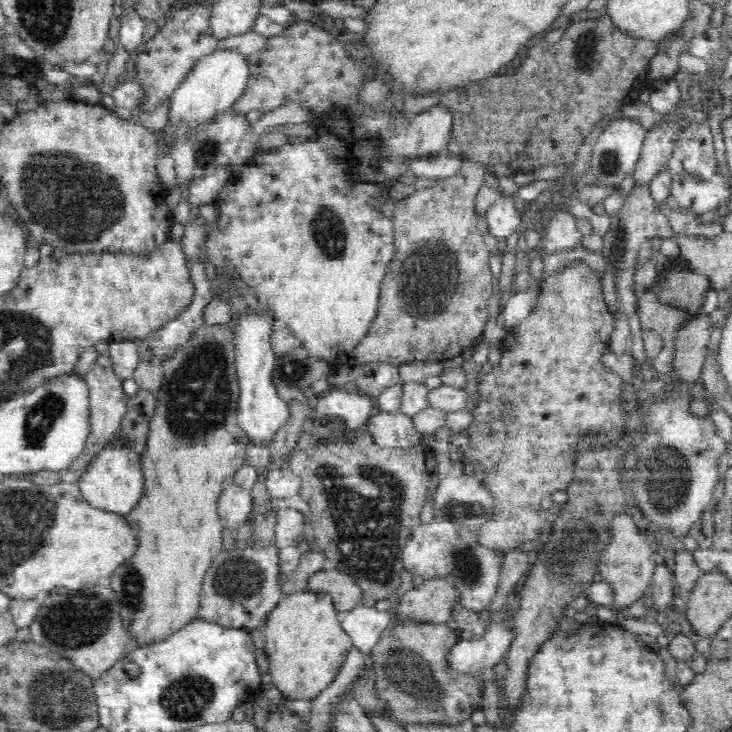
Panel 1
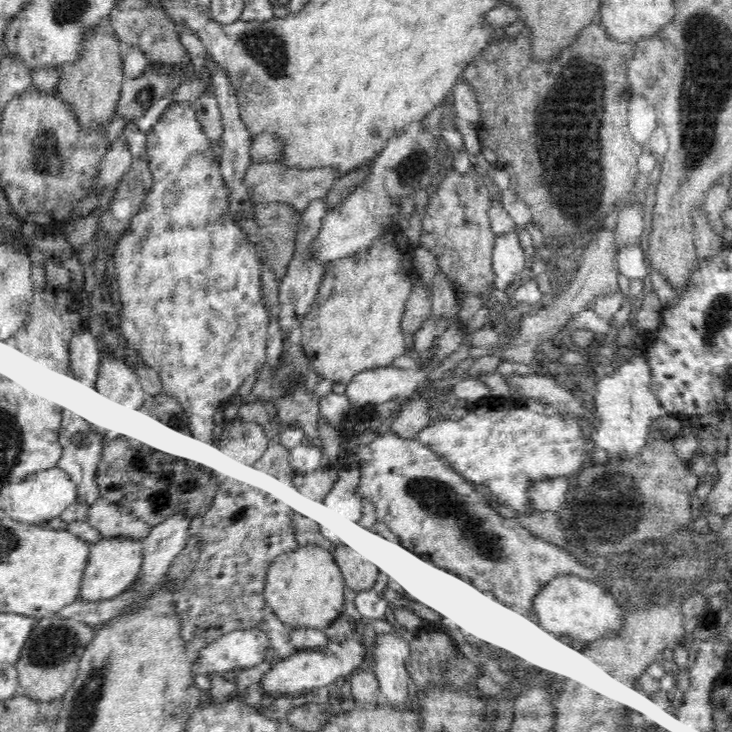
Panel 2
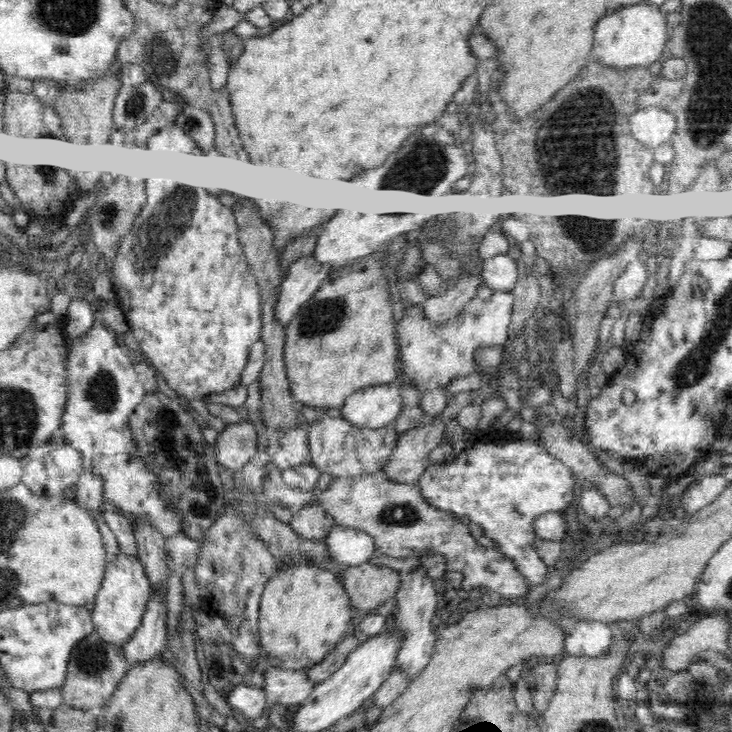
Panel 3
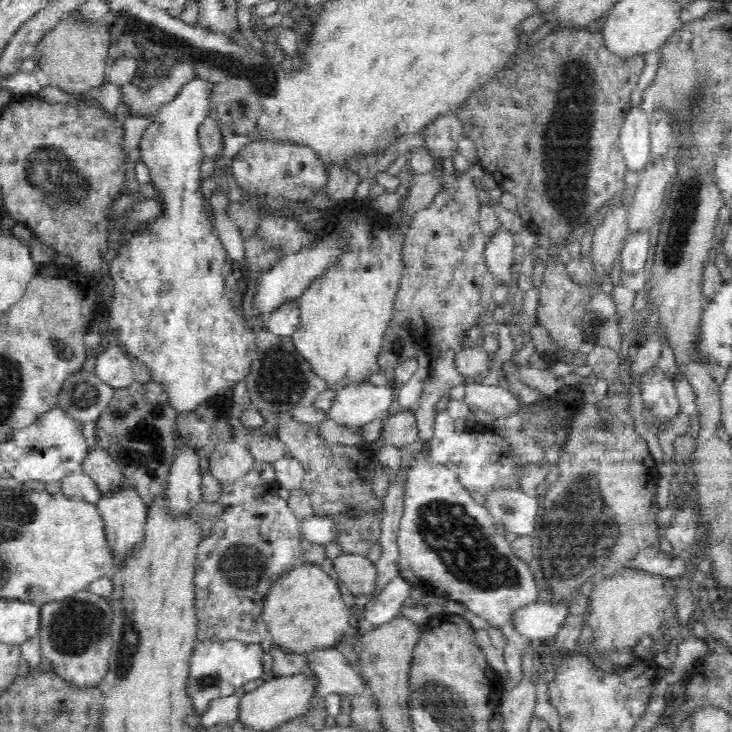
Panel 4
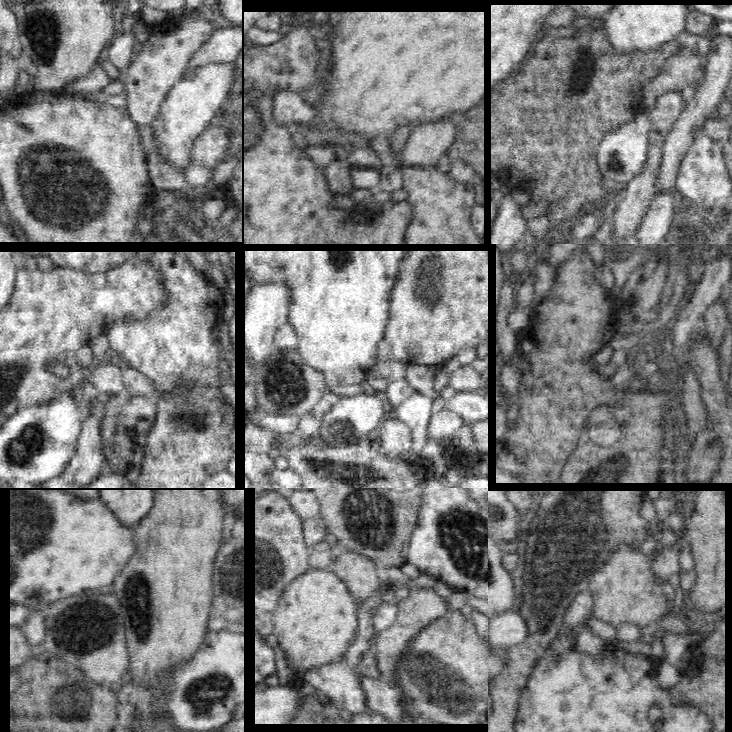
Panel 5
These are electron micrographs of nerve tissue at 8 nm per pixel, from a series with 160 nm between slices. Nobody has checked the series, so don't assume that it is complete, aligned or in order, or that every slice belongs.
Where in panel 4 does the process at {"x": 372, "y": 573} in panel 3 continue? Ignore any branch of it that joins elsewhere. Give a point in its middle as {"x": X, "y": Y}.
{"x": 357, "y": 572}

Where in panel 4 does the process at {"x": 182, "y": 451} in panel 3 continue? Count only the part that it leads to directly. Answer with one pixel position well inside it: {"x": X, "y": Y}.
{"x": 140, "y": 429}

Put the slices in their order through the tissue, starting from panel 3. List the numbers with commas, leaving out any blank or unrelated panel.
3, 2, 4, 5, 1

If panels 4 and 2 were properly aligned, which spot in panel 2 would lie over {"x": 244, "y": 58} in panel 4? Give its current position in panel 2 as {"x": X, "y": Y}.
{"x": 256, "y": 40}

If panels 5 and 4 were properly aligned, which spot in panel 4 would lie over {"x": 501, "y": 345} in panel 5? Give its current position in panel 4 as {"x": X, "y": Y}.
{"x": 493, "y": 351}

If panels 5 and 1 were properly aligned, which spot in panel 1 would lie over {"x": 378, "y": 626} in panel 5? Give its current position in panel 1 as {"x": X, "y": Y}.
{"x": 368, "y": 634}

